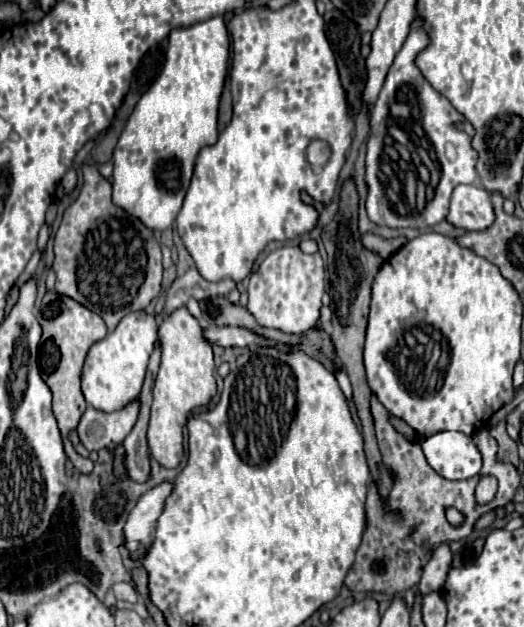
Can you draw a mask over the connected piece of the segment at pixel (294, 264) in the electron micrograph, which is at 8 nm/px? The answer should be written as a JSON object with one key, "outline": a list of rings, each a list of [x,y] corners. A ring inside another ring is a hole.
{"outline":[[[298,246],[272,250],[248,284],[248,312],[264,328],[276,328],[286,334],[304,334],[320,318],[324,296],[324,260],[320,254],[304,254]]]}

